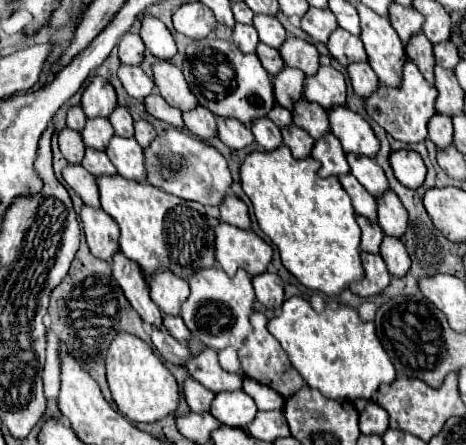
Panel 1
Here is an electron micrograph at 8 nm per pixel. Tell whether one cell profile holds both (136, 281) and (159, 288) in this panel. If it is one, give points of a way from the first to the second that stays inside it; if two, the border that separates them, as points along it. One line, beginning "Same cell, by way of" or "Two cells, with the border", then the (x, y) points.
Two cells, with the border (149, 279), (150, 298), (152, 298), (152, 300), (159, 306), (160, 312), (162, 312), (163, 315)

